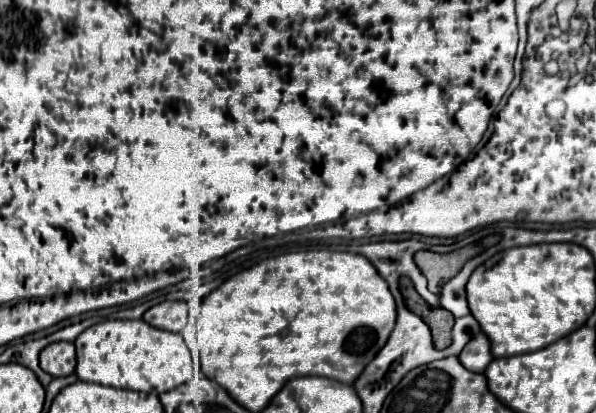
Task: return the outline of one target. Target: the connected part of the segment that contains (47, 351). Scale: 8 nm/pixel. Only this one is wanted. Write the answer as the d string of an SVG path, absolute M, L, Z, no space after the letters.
M70 341L50 343L40 353L40 365L52 377L64 377L64 375L74 373L74 369L76 369L74 343L70 343Z

